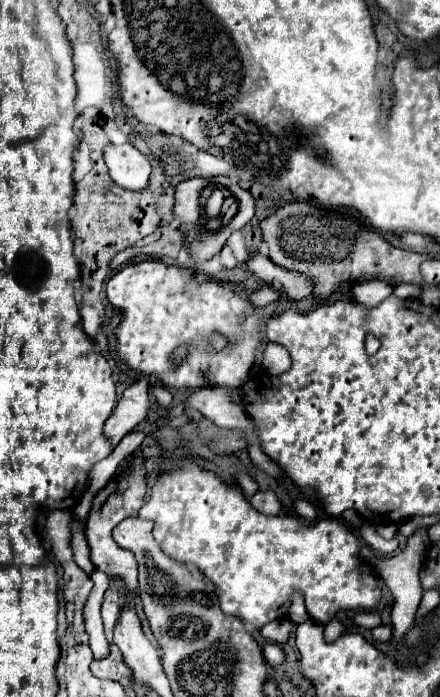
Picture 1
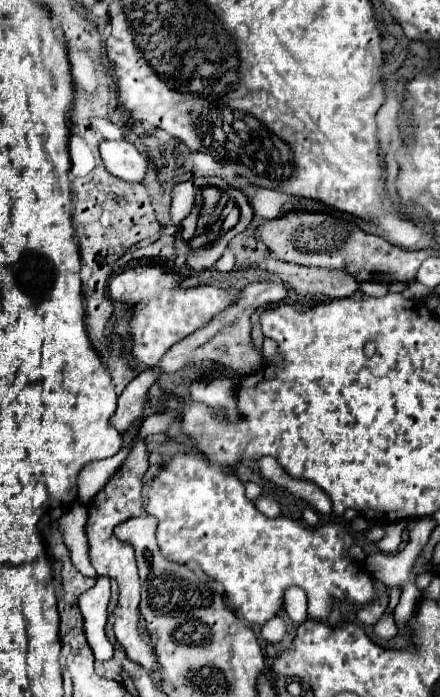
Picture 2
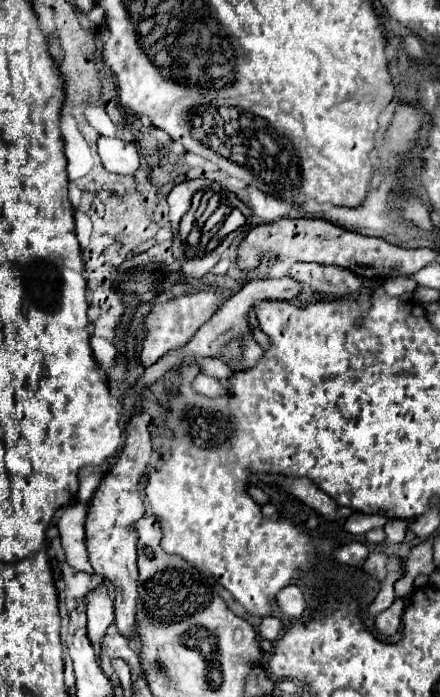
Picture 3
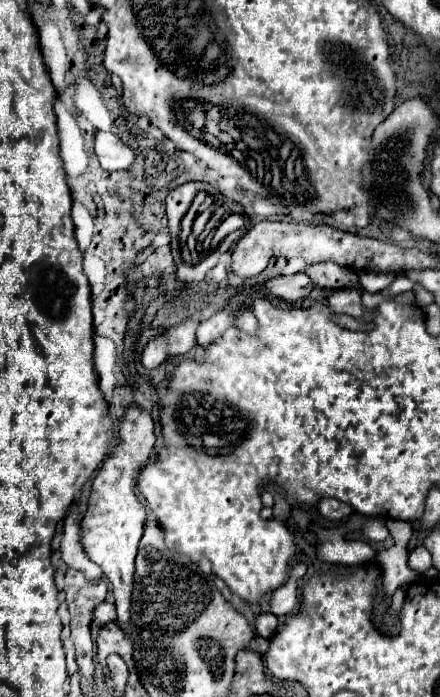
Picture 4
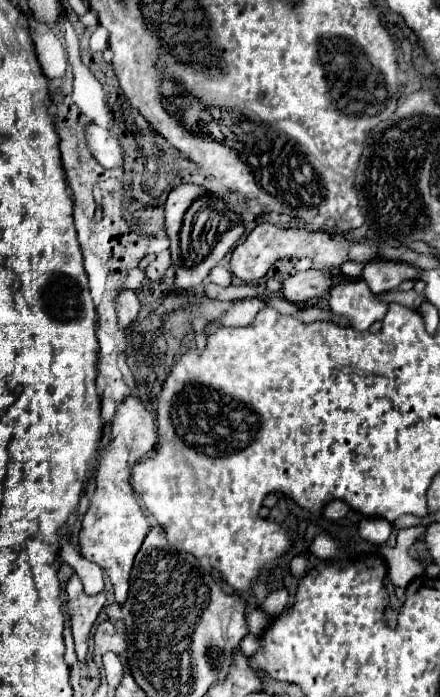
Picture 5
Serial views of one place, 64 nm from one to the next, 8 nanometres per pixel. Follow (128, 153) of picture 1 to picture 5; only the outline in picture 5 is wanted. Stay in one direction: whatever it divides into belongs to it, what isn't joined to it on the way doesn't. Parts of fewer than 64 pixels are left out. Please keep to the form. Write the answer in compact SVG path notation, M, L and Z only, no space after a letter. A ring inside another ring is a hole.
M88 124L84 128L84 132L86 132L88 148L90 148L96 162L100 162L104 168L122 166L124 150L118 144L118 138L110 130L106 130L98 124Z

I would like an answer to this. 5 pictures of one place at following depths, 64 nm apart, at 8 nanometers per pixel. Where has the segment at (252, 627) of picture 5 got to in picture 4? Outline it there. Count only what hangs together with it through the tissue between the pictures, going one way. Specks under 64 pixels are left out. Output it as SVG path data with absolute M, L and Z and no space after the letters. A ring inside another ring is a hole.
M270 612L258 614L254 628L257 635L270 639L274 635L274 632L276 632L276 628L278 628L278 618L274 614L270 614Z

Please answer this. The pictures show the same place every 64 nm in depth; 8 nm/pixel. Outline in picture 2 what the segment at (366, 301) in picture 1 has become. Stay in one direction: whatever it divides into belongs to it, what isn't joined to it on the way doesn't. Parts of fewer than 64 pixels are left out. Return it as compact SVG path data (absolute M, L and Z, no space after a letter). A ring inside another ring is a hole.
M362 282L360 292L364 296L384 296L384 294L388 294L388 288L382 282Z

